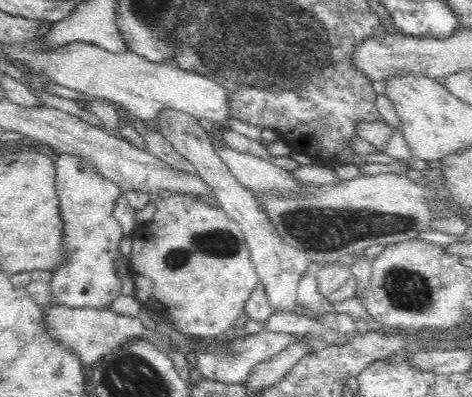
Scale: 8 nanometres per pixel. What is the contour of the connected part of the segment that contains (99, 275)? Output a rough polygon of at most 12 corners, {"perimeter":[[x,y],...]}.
{"perimeter":[[61,153],[56,193],[66,264],[50,304],[109,308],[125,234],[123,191]]}

